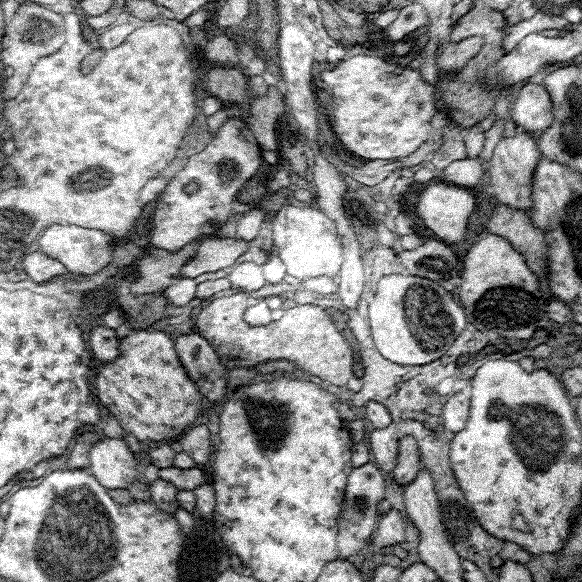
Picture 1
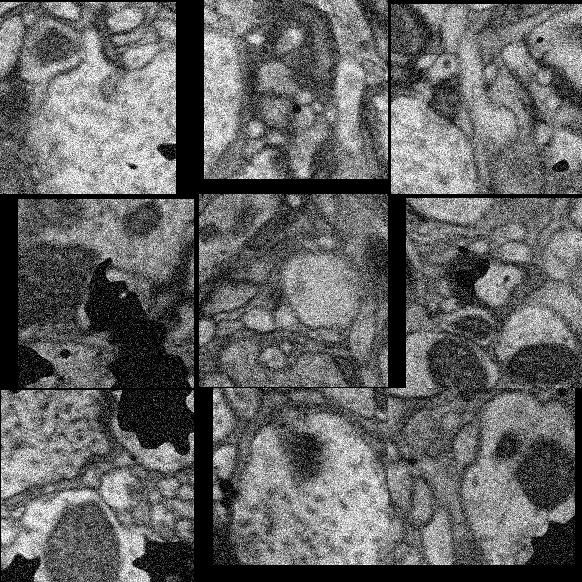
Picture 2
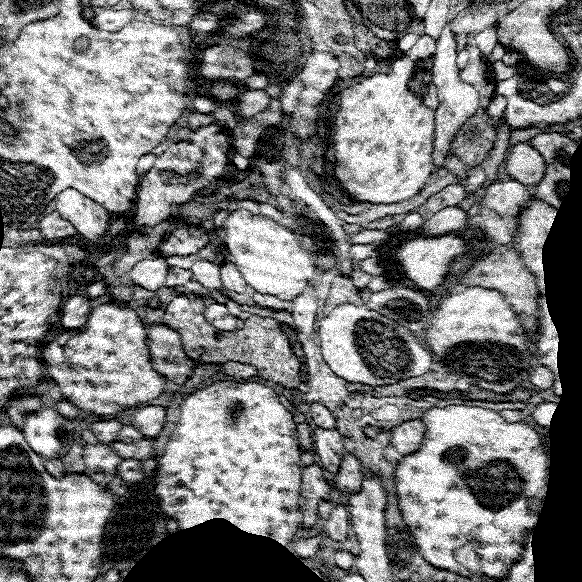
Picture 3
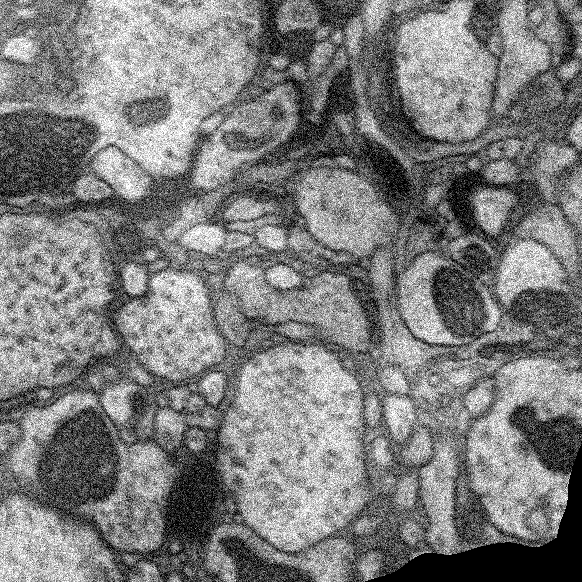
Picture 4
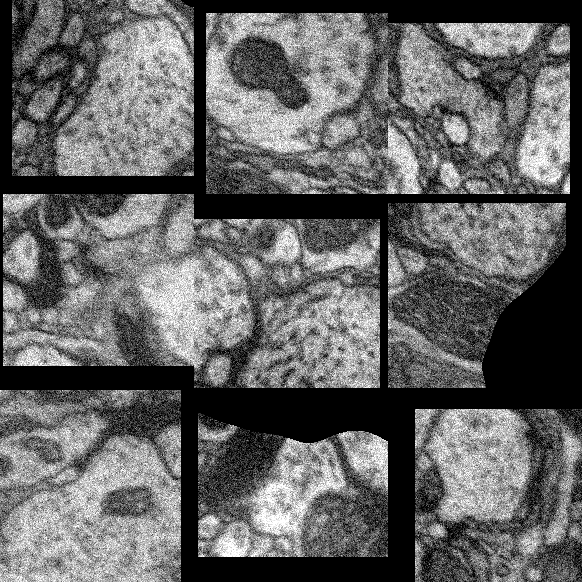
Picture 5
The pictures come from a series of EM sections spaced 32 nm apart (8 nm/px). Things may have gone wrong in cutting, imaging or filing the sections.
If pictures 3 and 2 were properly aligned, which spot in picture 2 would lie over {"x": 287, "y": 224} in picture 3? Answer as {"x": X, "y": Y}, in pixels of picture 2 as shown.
{"x": 347, "y": 249}

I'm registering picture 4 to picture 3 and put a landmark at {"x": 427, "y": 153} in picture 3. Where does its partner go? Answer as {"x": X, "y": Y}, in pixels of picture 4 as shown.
{"x": 488, "y": 98}

